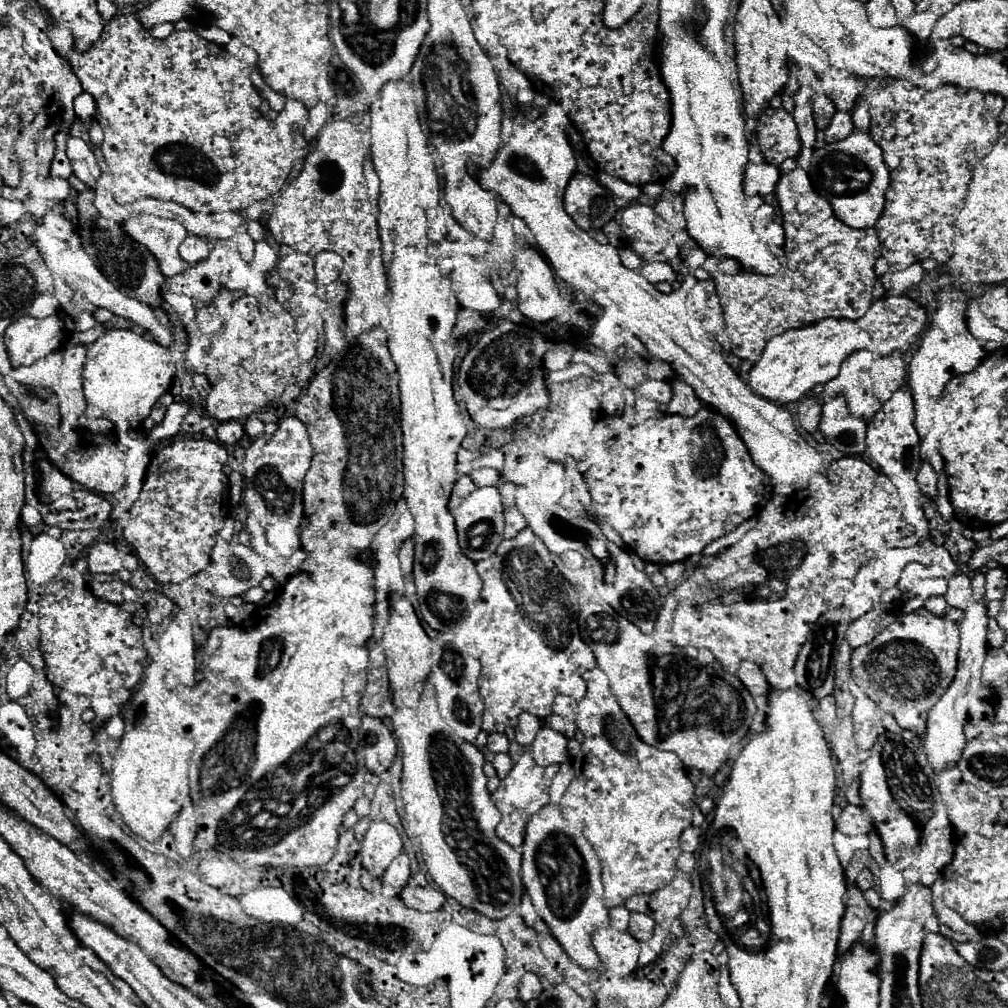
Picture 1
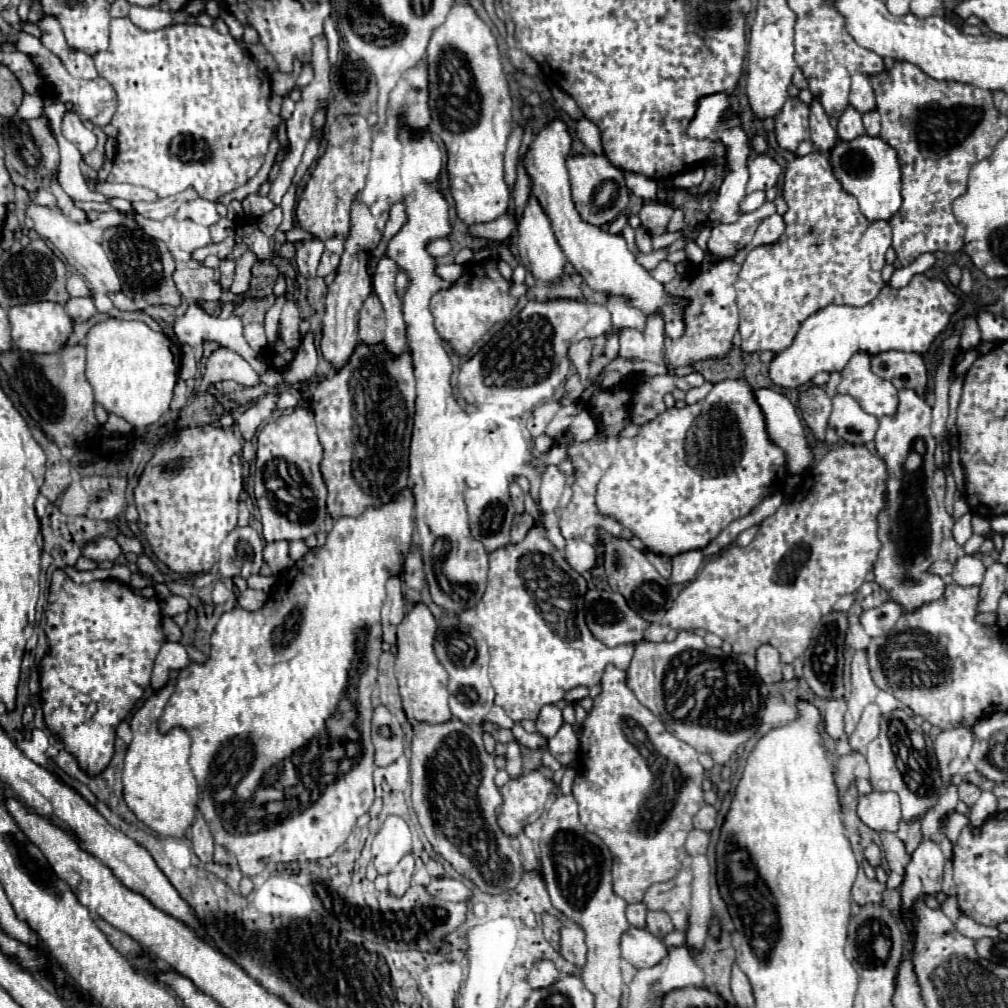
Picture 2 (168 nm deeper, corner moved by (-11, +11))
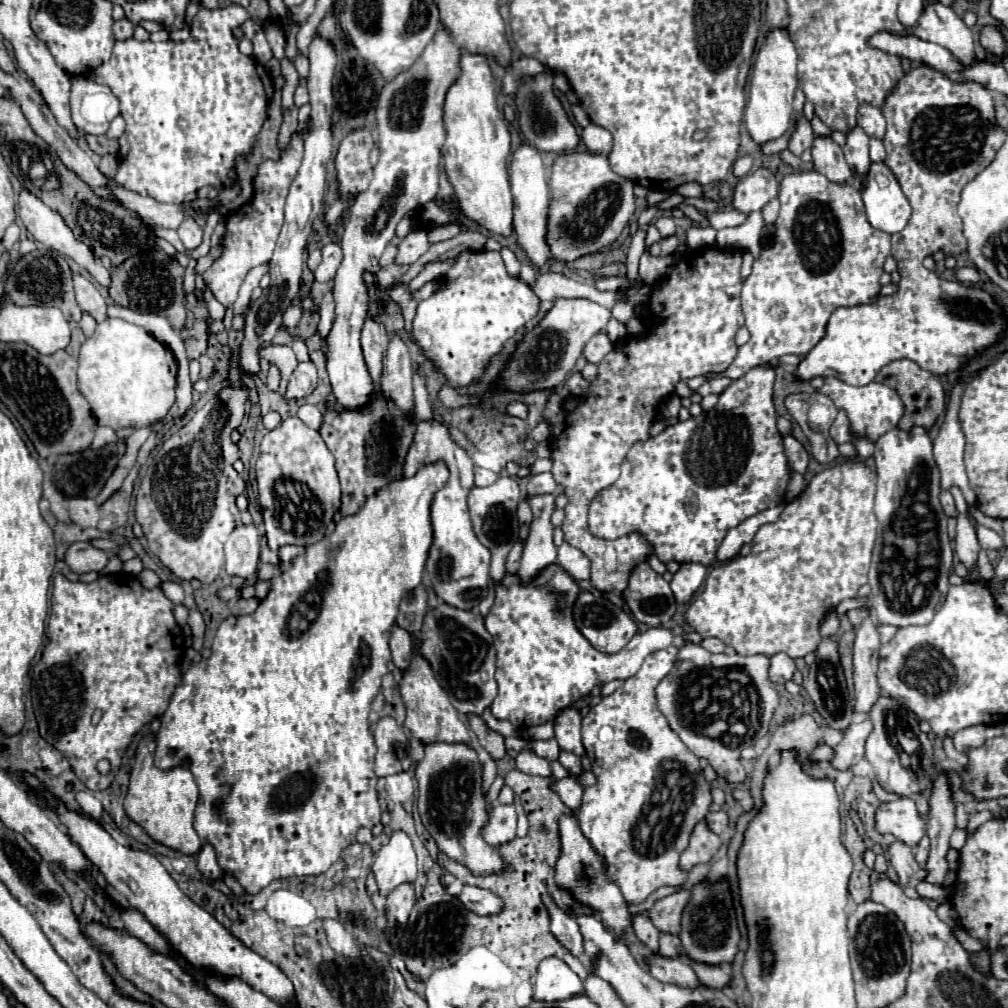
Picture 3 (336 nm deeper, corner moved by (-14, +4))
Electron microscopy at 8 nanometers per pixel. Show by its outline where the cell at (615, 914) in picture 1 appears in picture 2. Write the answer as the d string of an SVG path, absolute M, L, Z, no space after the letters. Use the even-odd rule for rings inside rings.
M629 903L627 905L627 919L633 927L645 927L645 903Z

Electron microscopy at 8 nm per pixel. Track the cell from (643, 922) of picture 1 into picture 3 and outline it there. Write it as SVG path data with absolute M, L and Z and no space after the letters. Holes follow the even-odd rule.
M662 934L660 936L660 954L664 958L678 958L682 954L682 946L680 946L680 938L674 934Z

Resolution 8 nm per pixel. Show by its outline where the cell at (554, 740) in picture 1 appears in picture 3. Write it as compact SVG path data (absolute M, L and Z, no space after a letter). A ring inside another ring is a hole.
M562 752L560 754L560 764L570 772L572 778L578 778L582 774L582 762L580 762L580 756L576 754L568 754L568 752Z

